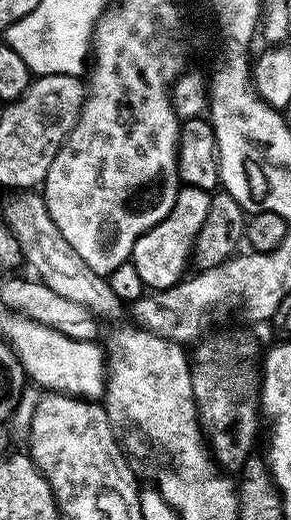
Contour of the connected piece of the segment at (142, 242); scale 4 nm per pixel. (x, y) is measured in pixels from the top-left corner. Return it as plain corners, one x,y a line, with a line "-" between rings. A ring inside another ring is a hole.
179,187
172,210
168,210
166,217
156,222
156,226
136,238
130,260
136,266
147,289
171,288
187,275
192,264
196,236
200,234
200,226
204,226
204,218
208,218
210,197
211,193
205,192
203,188

